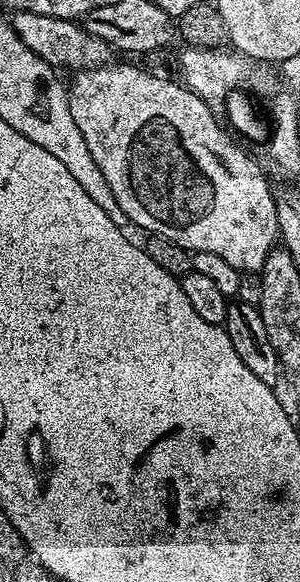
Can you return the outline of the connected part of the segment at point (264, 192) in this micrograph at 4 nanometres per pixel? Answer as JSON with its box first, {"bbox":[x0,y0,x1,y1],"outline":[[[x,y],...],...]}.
{"bbox":[68,60,279,272],"outline":[[[114,60],[108,66],[96,66],[90,70],[79,70],[72,75],[73,83],[68,83],[69,107],[71,117],[75,119],[75,125],[79,132],[83,132],[83,140],[87,140],[87,148],[99,164],[99,172],[111,184],[111,192],[115,192],[115,200],[119,200],[119,208],[123,208],[126,219],[134,222],[141,230],[149,230],[150,235],[158,238],[166,238],[175,244],[179,244],[185,250],[198,254],[199,252],[215,252],[222,260],[227,260],[231,268],[242,272],[260,272],[267,256],[275,249],[279,242],[277,232],[277,213],[275,212],[275,200],[273,199],[273,186],[265,179],[263,171],[257,167],[257,162],[249,154],[244,154],[233,143],[234,135],[224,125],[217,123],[214,107],[207,105],[195,92],[191,92],[180,81],[172,82],[169,78],[160,78],[157,74],[148,74],[137,66],[132,66],[132,61]]]}

